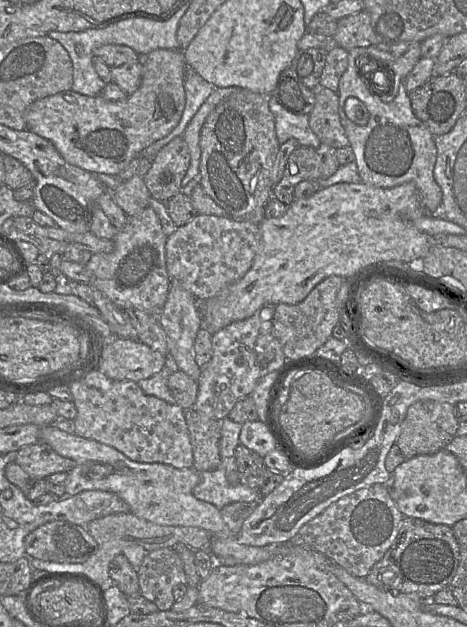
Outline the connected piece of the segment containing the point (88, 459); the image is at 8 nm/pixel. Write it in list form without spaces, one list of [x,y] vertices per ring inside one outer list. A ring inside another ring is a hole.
[[[41,426],[40,440],[63,457],[75,462],[74,468],[68,472],[68,483],[65,493],[74,496],[86,490],[102,490],[115,493],[130,507],[130,512],[136,516],[151,522],[169,526],[193,526],[207,530],[210,533],[209,551],[218,564],[227,566],[256,565],[281,554],[281,544],[269,544],[263,547],[254,547],[237,542],[233,534],[225,524],[220,509],[211,503],[197,499],[193,495],[193,489],[200,482],[199,472],[193,467],[179,469],[164,463],[142,463],[129,459],[117,449],[100,443],[93,439],[81,437],[75,433],[69,433],[54,426]]]

